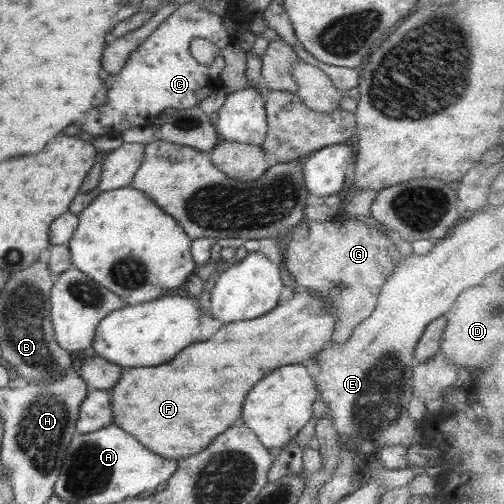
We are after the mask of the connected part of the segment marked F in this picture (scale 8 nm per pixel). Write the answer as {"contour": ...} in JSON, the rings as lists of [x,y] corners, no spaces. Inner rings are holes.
{"contour":[[[294,292],[292,298],[278,303],[265,315],[250,320],[223,323],[211,339],[186,346],[174,356],[170,364],[125,367],[114,388],[109,390],[113,424],[118,424],[118,428],[132,434],[154,454],[167,459],[177,460],[202,452],[217,435],[240,422],[246,394],[260,379],[286,364],[302,364],[314,360],[314,357],[328,346],[336,318],[328,314],[326,304],[316,296],[318,294],[312,292]]]}

